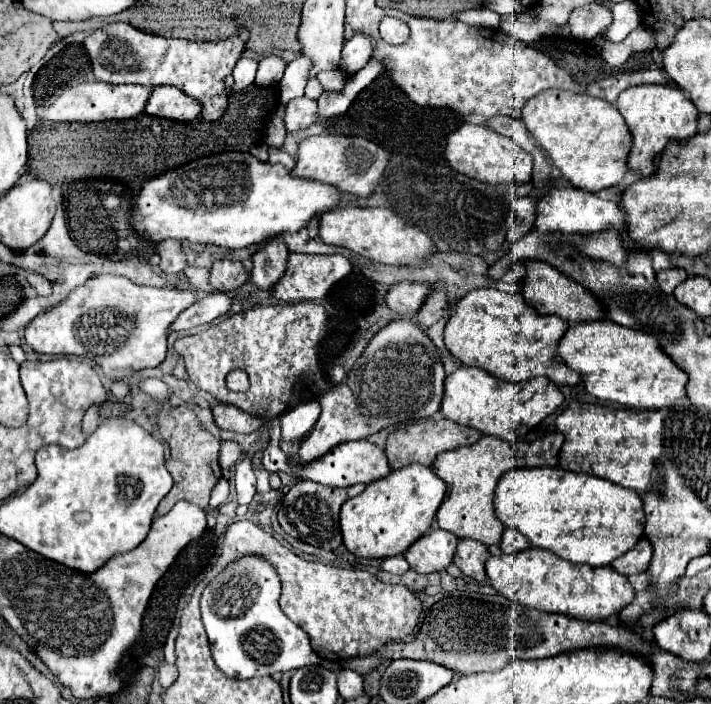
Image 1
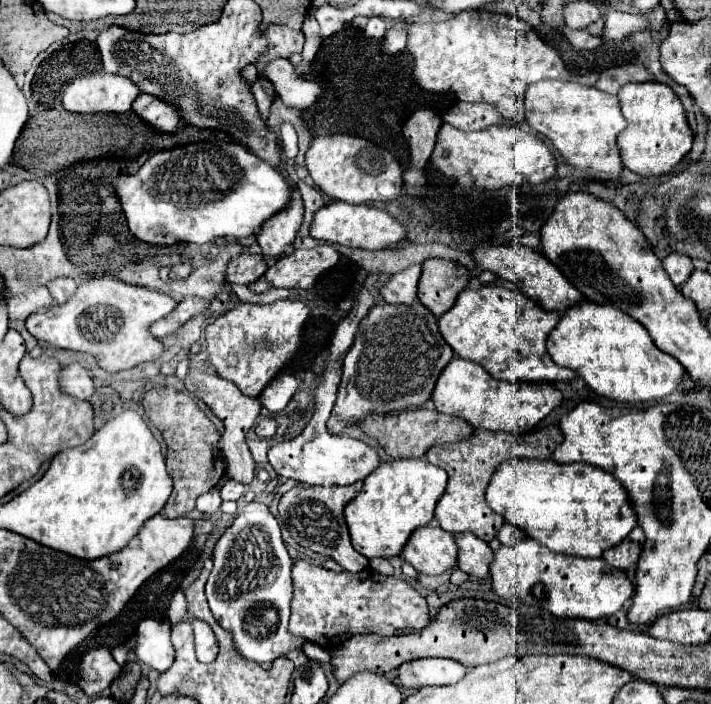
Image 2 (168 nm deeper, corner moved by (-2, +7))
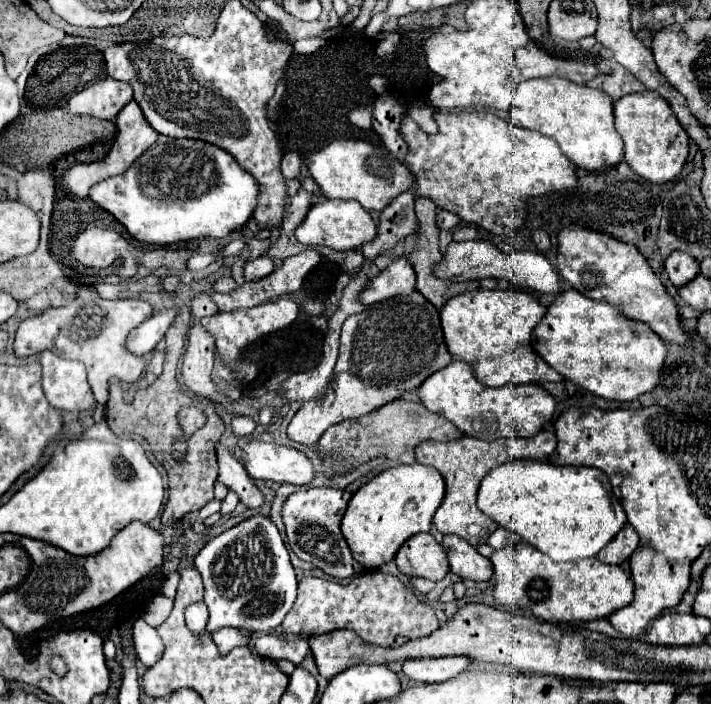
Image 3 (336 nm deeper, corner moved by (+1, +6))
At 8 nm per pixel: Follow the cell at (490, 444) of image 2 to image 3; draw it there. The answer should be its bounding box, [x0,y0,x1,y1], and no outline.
[415,432,557,546]

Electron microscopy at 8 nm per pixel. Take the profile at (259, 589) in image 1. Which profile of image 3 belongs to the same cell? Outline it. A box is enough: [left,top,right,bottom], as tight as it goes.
[193,516,297,632]

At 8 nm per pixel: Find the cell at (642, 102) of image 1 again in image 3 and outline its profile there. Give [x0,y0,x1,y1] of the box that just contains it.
[615,92,689,184]

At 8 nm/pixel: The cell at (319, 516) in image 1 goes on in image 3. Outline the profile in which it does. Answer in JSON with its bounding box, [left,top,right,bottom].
[283,488,363,578]

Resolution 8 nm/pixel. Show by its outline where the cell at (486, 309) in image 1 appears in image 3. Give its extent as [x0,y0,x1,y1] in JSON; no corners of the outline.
[441,290,563,386]

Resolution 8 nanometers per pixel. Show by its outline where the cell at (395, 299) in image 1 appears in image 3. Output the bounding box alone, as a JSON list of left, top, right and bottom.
[359,256,415,304]

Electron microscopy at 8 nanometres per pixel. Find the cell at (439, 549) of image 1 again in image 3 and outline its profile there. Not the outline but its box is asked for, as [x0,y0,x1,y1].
[395,534,449,582]

